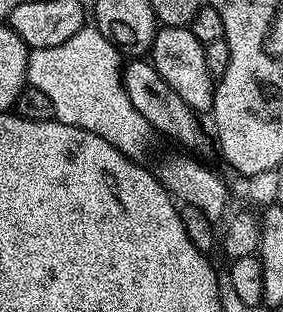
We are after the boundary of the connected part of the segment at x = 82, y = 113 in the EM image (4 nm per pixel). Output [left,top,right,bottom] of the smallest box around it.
[26,26,152,158]

